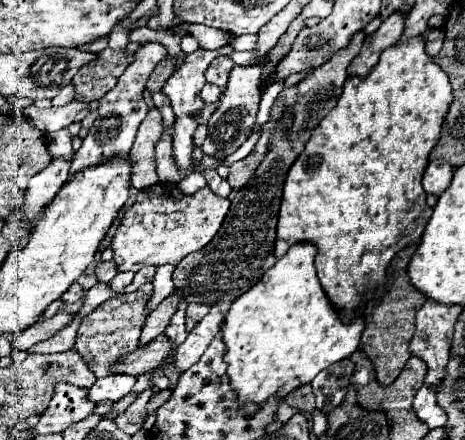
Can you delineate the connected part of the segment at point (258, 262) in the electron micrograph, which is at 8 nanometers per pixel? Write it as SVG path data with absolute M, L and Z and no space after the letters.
M356 32L346 48L338 50L326 64L316 68L298 84L298 100L294 104L292 124L280 130L276 138L272 138L272 146L264 162L258 166L252 180L244 188L240 188L238 194L232 198L232 206L224 218L224 228L220 228L220 234L216 234L212 242L204 246L200 252L188 254L176 266L174 286L180 286L184 290L188 302L200 302L210 306L216 302L230 304L240 294L250 290L270 266L274 266L276 220L280 208L280 194L284 186L284 174L288 172L288 166L292 166L292 162L304 150L304 144L308 142L318 122L336 106L342 94L342 84L348 76L348 66L360 52L364 36L366 36L364 32Z

